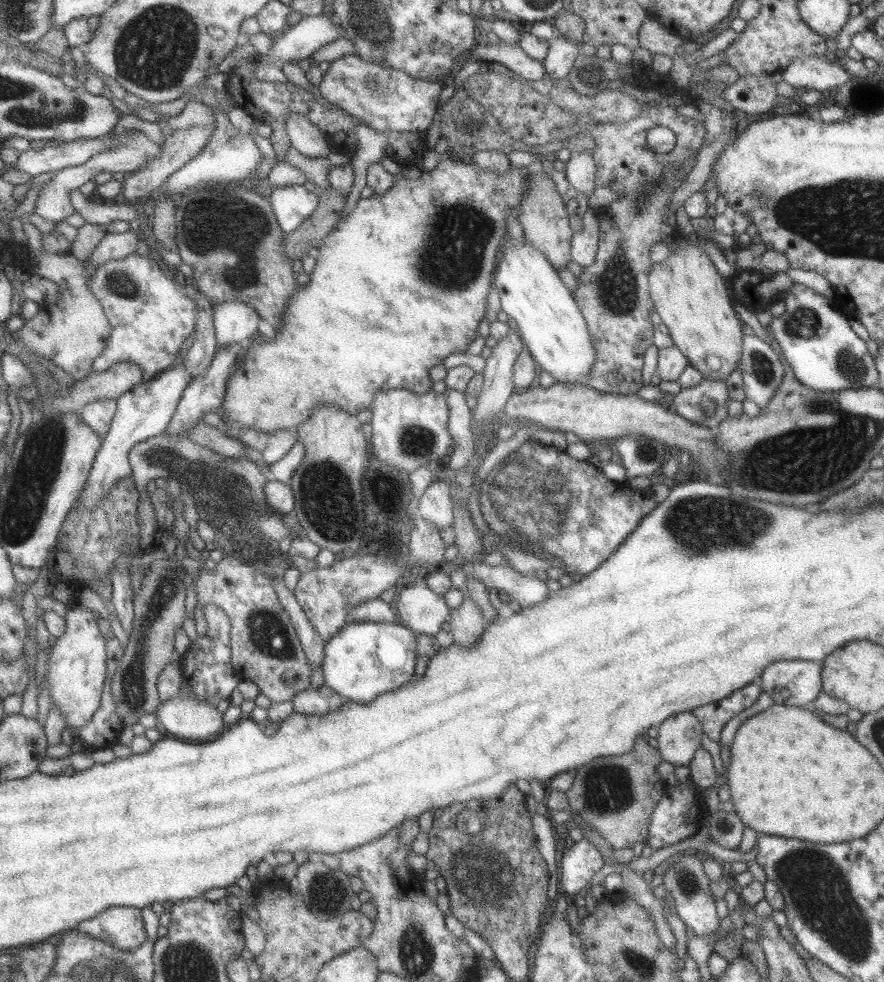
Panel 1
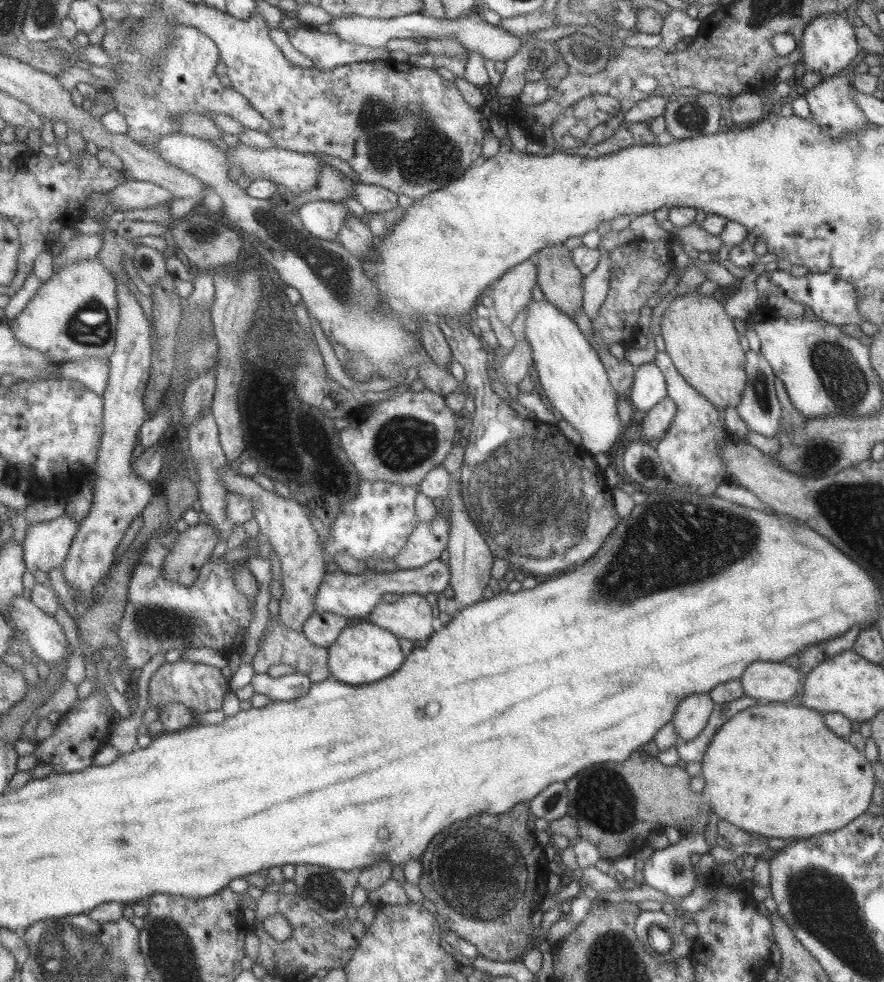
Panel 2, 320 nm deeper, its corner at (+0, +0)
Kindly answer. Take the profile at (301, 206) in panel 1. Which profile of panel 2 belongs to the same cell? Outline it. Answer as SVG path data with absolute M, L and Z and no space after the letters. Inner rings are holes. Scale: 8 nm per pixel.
M328 200L305 202L297 209L302 225L315 237L323 241L338 238L339 229L348 218L348 209L344 203Z

